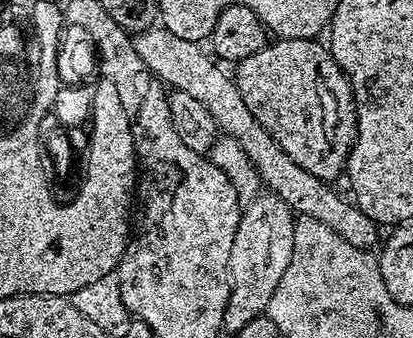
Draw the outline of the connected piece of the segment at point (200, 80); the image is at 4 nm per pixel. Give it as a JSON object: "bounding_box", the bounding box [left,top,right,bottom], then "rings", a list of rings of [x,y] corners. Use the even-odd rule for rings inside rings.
{"bounding_box":[134,25,380,249],"rings":[[[155,25],[150,27],[146,31],[137,32],[135,34],[134,40],[134,48],[136,49],[136,53],[139,54],[140,59],[144,61],[146,65],[148,65],[149,69],[155,76],[157,76],[158,79],[160,79],[165,86],[168,86],[169,88],[172,88],[173,90],[178,90],[180,92],[184,92],[187,94],[191,94],[193,98],[200,101],[200,104],[205,105],[205,107],[210,107],[210,110],[214,112],[214,115],[218,116],[218,119],[221,119],[222,122],[222,129],[223,134],[225,136],[228,136],[229,138],[235,139],[236,142],[240,145],[240,149],[244,149],[244,153],[248,157],[248,161],[251,162],[251,165],[255,167],[255,171],[258,174],[259,178],[261,179],[261,182],[265,184],[267,188],[273,194],[278,195],[285,201],[285,203],[288,204],[291,211],[294,212],[295,216],[298,217],[305,217],[308,219],[316,219],[318,221],[324,221],[324,225],[328,225],[328,229],[332,229],[336,233],[340,233],[340,237],[344,237],[344,241],[348,241],[348,245],[356,245],[357,247],[361,247],[363,249],[372,249],[372,239],[380,239],[380,227],[379,224],[372,222],[370,218],[368,218],[367,215],[362,212],[358,206],[356,206],[349,198],[341,199],[340,196],[337,195],[336,192],[333,191],[332,188],[329,187],[328,184],[325,183],[324,180],[321,179],[321,174],[315,173],[311,168],[309,167],[301,167],[300,165],[296,165],[296,161],[292,161],[292,157],[288,157],[288,153],[284,153],[284,149],[280,149],[280,145],[276,145],[276,141],[272,136],[268,133],[268,129],[264,129],[264,125],[260,125],[260,121],[256,121],[256,117],[252,117],[252,109],[248,109],[248,105],[244,105],[244,97],[241,97],[239,87],[236,86],[234,83],[233,78],[229,75],[229,72],[227,73],[220,67],[221,64],[218,64],[215,61],[215,58],[207,51],[207,53],[201,48],[203,47],[199,42],[192,42],[188,41],[187,38],[184,37],[177,37],[176,34],[172,33],[170,30],[166,29],[165,27],[161,25]],[[370,226],[372,226],[372,237],[370,239],[366,239],[366,233],[370,233]]]}

